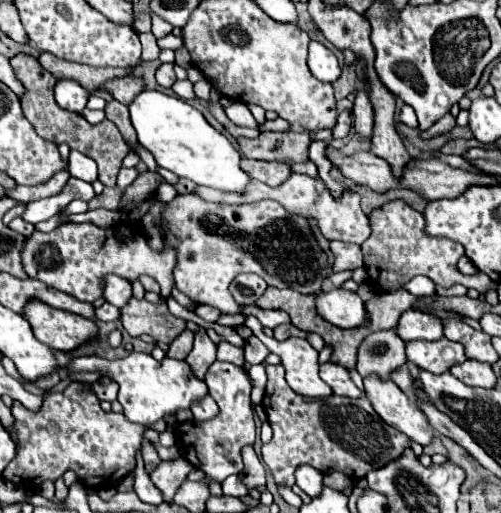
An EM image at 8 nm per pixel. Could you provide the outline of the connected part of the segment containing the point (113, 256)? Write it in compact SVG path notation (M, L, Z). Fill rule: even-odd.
M92 223L82 225L60 225L50 233L34 233L26 239L22 259L24 271L38 281L44 281L48 287L58 289L76 297L78 301L92 303L102 293L104 275L118 275L124 279L138 279L140 275L150 275L160 283L160 293L164 297L172 291L172 269L174 269L174 251L164 247L162 253L152 251L146 243L144 235L136 235L132 239L120 235L120 227L114 229L98 229Z

